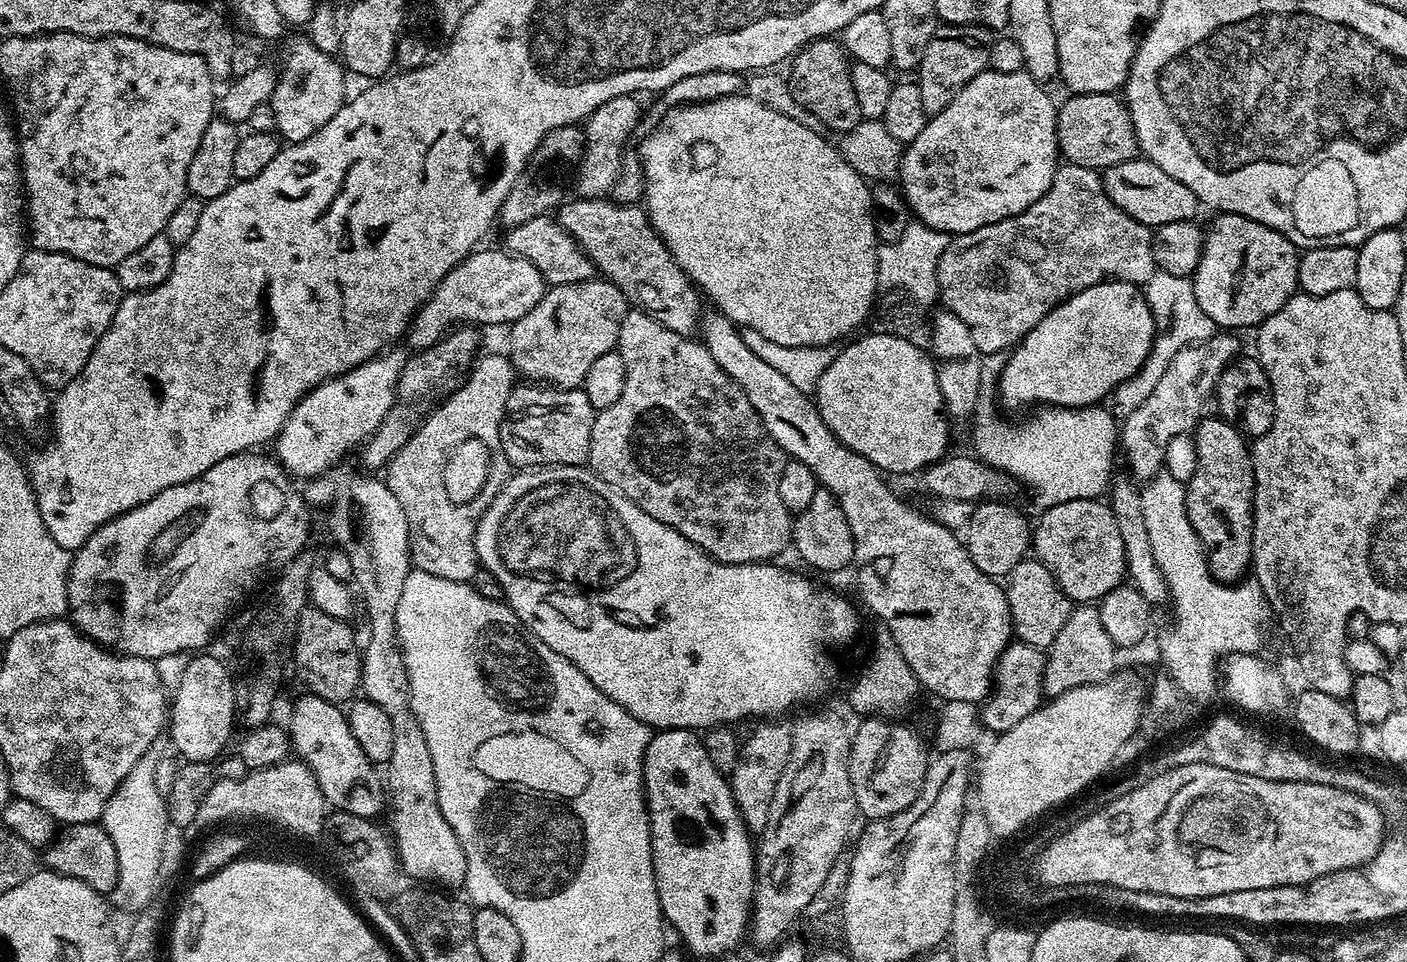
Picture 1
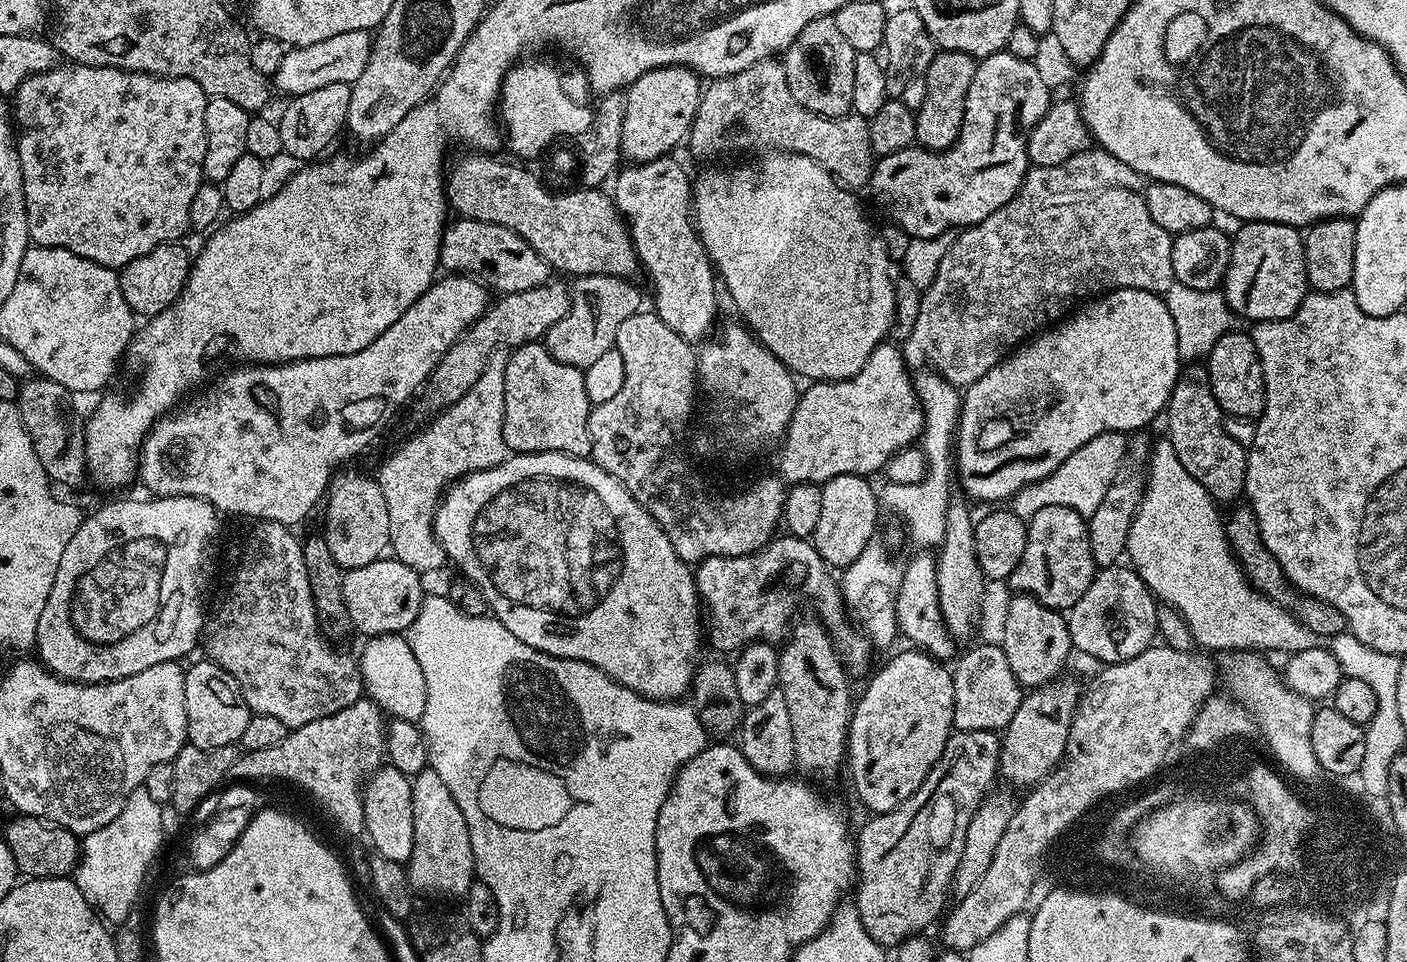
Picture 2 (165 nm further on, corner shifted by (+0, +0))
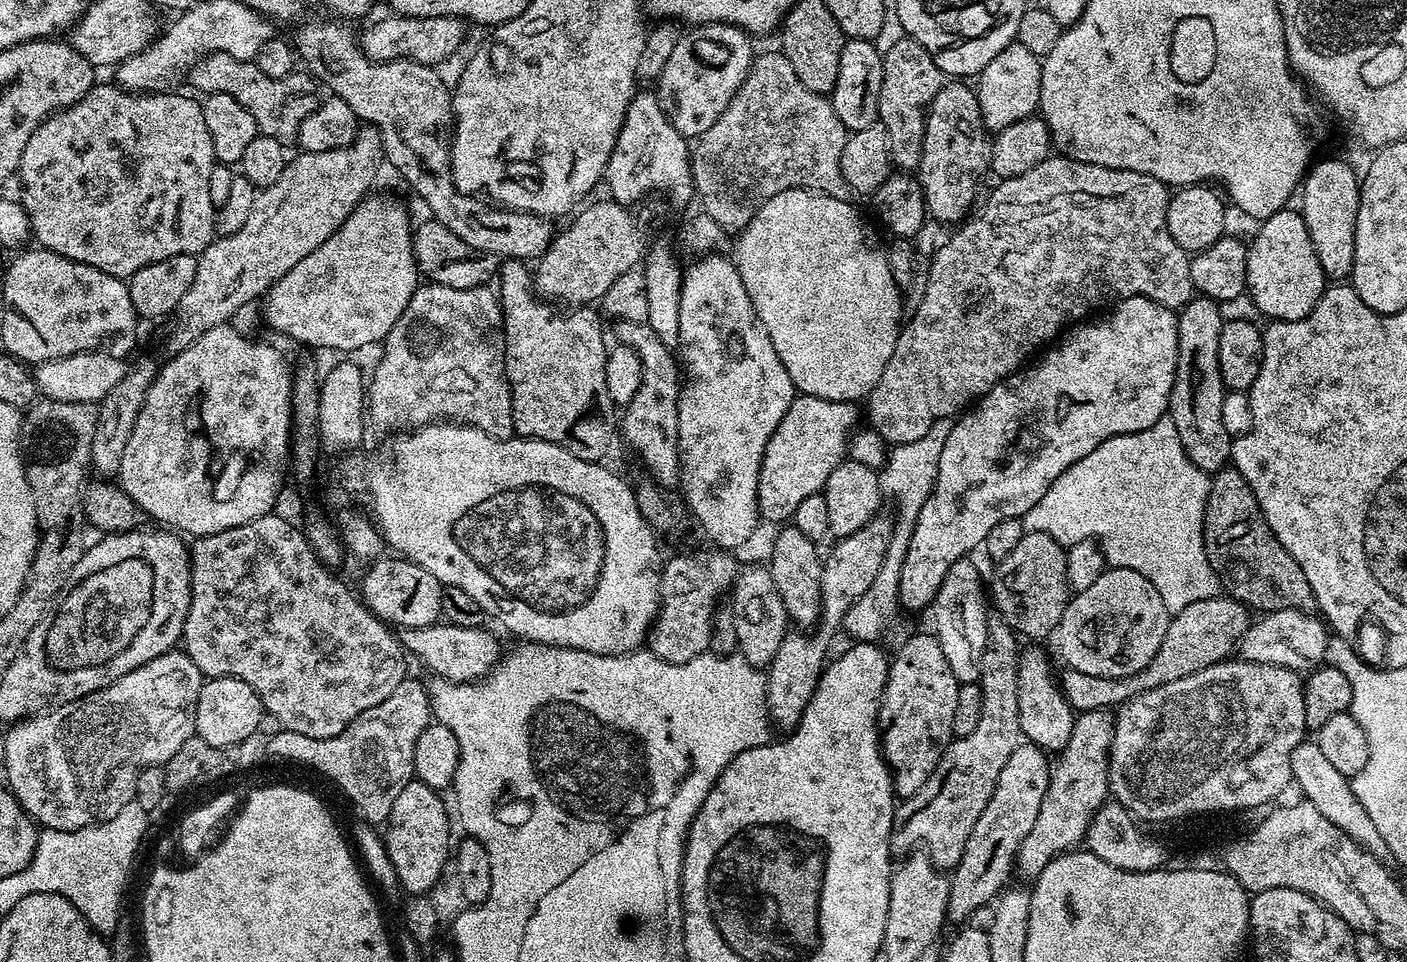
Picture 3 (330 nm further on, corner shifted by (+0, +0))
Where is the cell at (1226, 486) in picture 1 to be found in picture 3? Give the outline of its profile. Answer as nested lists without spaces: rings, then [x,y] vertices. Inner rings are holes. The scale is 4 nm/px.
[[[1193,295],[1192,301],[1179,309],[1176,325],[1178,326],[1178,366],[1174,386],[1170,394],[1167,415],[1178,426],[1178,438],[1182,438],[1182,450],[1186,450],[1186,458],[1198,466],[1198,470],[1209,474],[1221,472],[1229,467],[1232,458],[1233,433],[1228,433],[1224,425],[1224,395],[1226,389],[1222,382],[1222,370],[1218,370],[1218,338],[1222,338],[1224,318],[1220,313],[1220,305],[1209,296]]]

